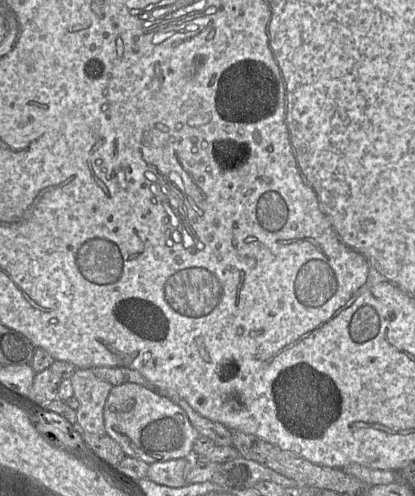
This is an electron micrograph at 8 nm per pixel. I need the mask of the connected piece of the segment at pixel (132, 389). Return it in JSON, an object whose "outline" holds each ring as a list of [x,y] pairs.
{"outline":[[[136,383],[113,386],[104,406],[104,424],[106,434],[120,445],[126,456],[148,464],[188,458],[199,437],[179,405]]]}

